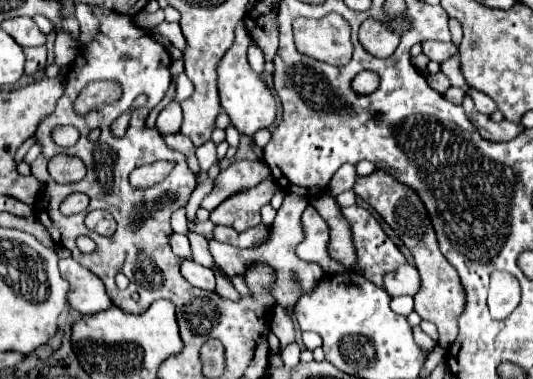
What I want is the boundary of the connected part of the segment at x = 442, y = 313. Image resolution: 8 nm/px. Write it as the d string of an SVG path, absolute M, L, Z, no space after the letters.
M373 171L367 177L357 177L353 191L391 225L391 229L401 237L405 247L413 253L415 265L421 275L421 289L415 295L415 311L421 315L421 319L433 321L437 325L439 329L437 343L443 349L447 349L457 337L457 317L465 307L465 297L461 283L457 281L457 271L449 265L449 261L445 261L443 253L439 251L435 231L425 213L425 207L421 205L421 199L409 187L401 185L399 181L393 181L389 173L379 173L379 171Z

